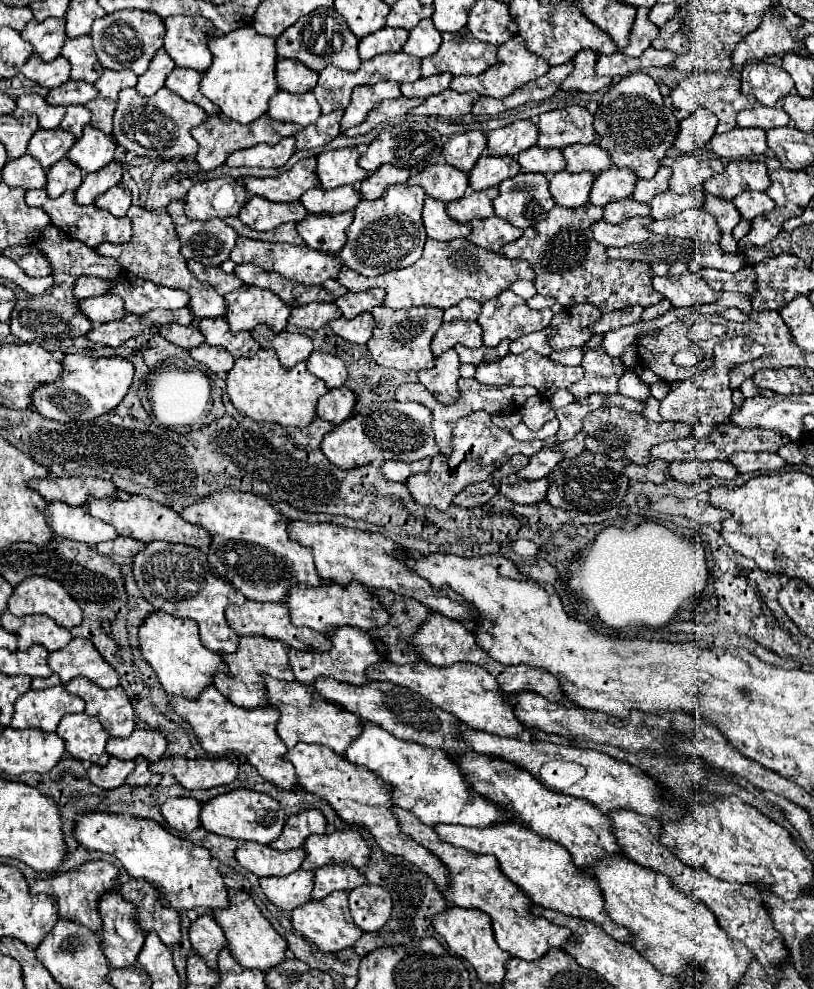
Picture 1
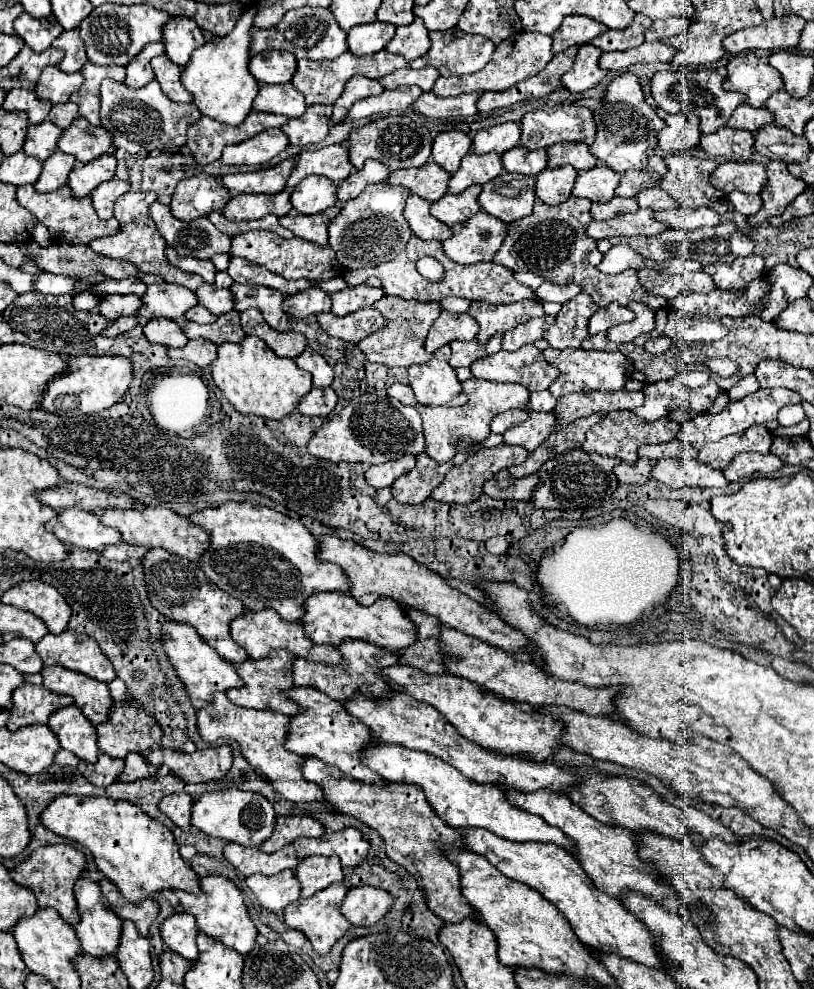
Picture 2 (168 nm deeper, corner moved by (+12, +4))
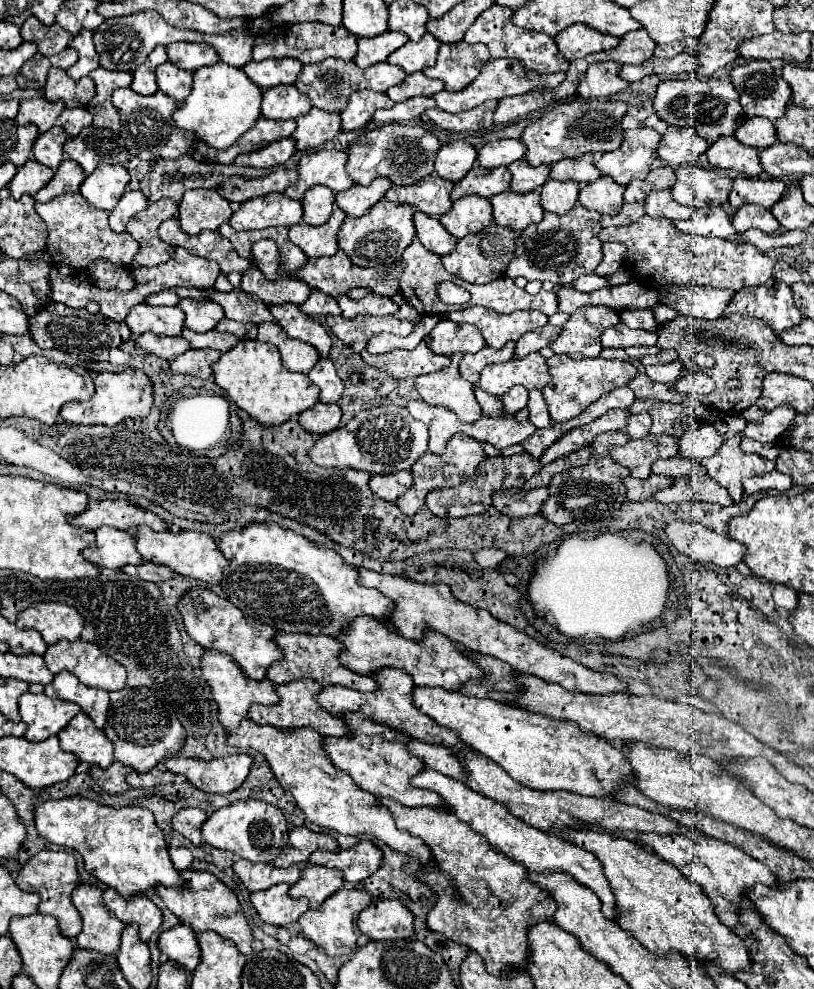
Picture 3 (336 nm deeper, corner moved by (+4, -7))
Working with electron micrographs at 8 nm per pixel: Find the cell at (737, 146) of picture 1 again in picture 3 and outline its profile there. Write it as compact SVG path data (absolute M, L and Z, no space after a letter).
M721 136L717 142L713 142L707 148L705 154L713 168L739 170L745 176L761 176L763 174L757 150L747 148L745 144L739 144L739 140L735 140L735 138Z

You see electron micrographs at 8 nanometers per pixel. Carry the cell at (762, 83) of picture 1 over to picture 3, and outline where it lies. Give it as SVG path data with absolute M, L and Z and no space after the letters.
M751 60L743 66L737 66L731 70L731 82L735 84L735 90L739 92L739 102L747 116L763 116L767 120L777 120L779 116L783 116L791 100L791 86L775 72L771 62Z

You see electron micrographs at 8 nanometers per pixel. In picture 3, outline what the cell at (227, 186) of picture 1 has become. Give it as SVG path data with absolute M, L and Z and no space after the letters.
M191 190L179 202L179 222L187 234L217 230L223 222L229 222L231 214L231 204L217 190Z

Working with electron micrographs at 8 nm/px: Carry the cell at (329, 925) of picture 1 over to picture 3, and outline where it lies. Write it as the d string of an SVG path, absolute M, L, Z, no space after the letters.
M341 888L335 892L335 896L329 896L319 910L309 910L307 914L299 916L299 926L301 932L305 934L307 940L317 944L319 948L325 950L329 956L341 956L341 954L351 954L357 950L357 940L361 936L359 926L357 926L357 916L363 908L367 908L373 902L373 896L367 890L359 888Z

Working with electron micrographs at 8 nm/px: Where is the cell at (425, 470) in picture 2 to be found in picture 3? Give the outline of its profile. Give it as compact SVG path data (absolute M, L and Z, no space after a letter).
M455 434L451 436L451 440L447 442L447 448L443 450L443 454L433 454L433 452L425 452L411 468L411 474L413 474L413 486L397 498L397 506L403 514L411 516L411 514L417 514L417 510L425 504L425 496L429 490L433 488L447 488L447 486L457 486L461 484L465 478L469 478L477 464L485 458L483 450L481 450L481 444L477 440L469 440L467 436L463 434Z

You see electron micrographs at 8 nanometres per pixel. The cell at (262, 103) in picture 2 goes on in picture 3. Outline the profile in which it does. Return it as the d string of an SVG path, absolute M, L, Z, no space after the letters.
M295 84L289 86L275 86L263 92L261 114L273 120L287 120L297 118L311 108L311 102L303 92L297 90Z

